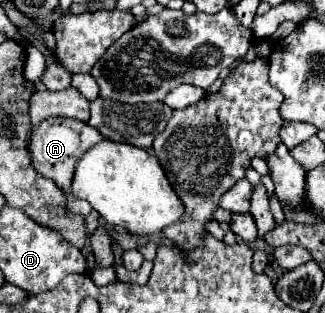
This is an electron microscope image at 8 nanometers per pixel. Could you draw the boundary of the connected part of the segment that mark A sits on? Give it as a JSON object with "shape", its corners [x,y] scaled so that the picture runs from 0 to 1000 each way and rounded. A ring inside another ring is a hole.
{"shape":[[[157,374],[157,380],[132,387],[120,406],[102,406],[95,470],[89,470],[102,527],[126,559],[138,559],[145,572],[163,572],[200,610],[206,668],[225,681],[274,687],[274,674],[280,674],[274,642],[249,642],[249,636],[218,623],[218,578],[225,578],[225,540],[231,540],[237,514],[255,502],[262,482],[274,482],[286,463],[298,463],[298,450],[317,450],[317,431],[298,425],[298,412],[286,412],[268,393],[249,393],[237,380]]]}

